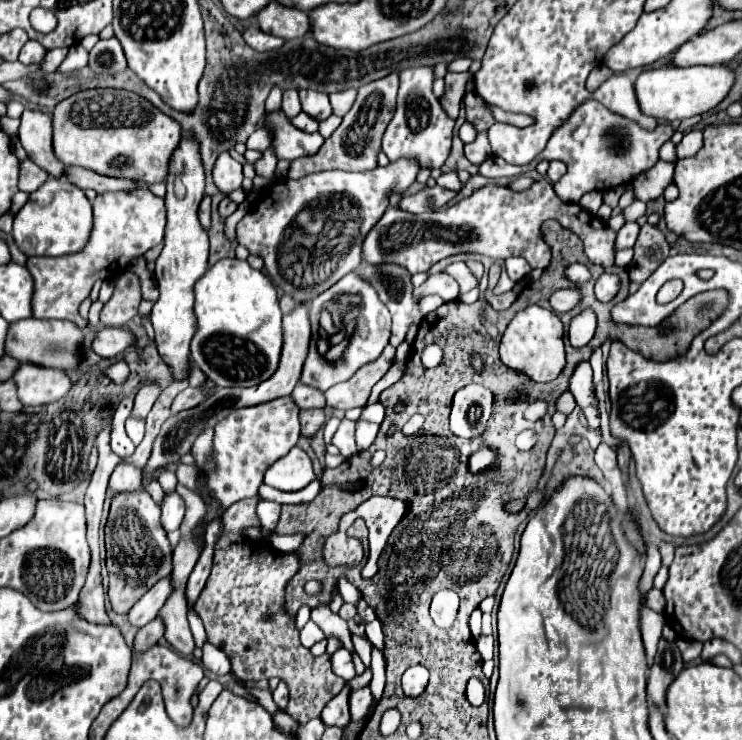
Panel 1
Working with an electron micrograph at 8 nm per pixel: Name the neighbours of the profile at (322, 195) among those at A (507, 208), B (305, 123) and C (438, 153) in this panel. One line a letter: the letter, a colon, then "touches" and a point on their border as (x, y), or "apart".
A: touches (369, 231)
B: apart
C: touches (408, 157)

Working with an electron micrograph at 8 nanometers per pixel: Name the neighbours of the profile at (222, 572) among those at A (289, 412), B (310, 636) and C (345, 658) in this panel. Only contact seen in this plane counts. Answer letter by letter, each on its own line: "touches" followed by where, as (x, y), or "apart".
A: touches (240, 500)
B: touches (301, 642)
C: touches (335, 673)

